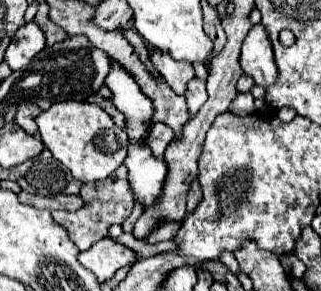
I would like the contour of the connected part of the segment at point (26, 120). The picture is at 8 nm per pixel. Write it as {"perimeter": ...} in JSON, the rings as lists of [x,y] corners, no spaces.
{"perimeter":[[[22,102],[18,104],[18,112],[16,112],[16,124],[20,128],[24,128],[28,134],[38,134],[36,128],[36,116],[40,114],[40,108],[34,102]]]}

